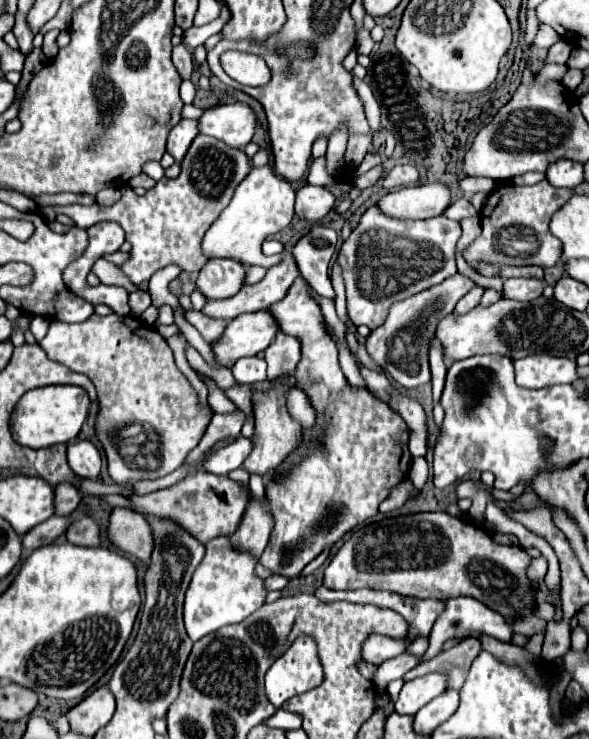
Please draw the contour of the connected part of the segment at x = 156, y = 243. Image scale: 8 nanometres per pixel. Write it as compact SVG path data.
M196 136L188 154L182 160L182 174L176 180L162 178L144 196L136 196L130 186L124 186L122 198L110 208L100 208L98 204L46 206L42 214L50 222L58 214L66 214L80 228L88 228L92 226L92 222L100 220L116 220L124 228L126 241L132 244L130 258L120 266L120 270L128 276L132 284L138 286L148 282L156 270L168 264L178 264L186 272L198 272L204 266L206 256L200 250L202 236L220 216L220 212L230 204L236 186L244 180L248 172L250 158L242 150L228 148L216 138Z

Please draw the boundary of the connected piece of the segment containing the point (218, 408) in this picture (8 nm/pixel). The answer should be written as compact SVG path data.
M204 380L206 382L206 386L208 386L208 402L210 402L210 406L212 406L212 410L216 412L216 414L224 414L224 412L232 412L232 410L236 410L236 406L222 394L222 390L212 382L212 380Z

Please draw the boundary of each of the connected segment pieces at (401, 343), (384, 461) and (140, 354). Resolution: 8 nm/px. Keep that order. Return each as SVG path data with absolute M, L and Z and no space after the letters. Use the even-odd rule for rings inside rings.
M462 274L446 278L442 284L432 286L420 294L414 294L410 300L402 300L392 306L388 320L374 330L366 340L366 350L370 358L390 374L404 388L416 388L430 382L428 368L428 346L434 338L434 330L440 318L450 314L456 302L474 286L474 282Z
M296 280L290 286L286 298L270 306L270 312L280 324L282 332L292 334L302 340L302 360L294 376L298 380L298 388L302 388L310 396L310 402L316 408L316 414L324 416L326 412L326 418L330 424L328 434L324 438L324 446L312 452L302 462L294 466L286 466L282 478L276 484L270 484L266 488L266 500L270 506L270 514L274 518L274 528L270 534L270 542L260 558L260 564L268 568L272 574L280 574L292 580L292 578L298 578L302 568L310 560L314 560L326 546L332 546L338 538L342 538L356 524L374 516L378 512L378 504L390 494L390 490L398 482L402 482L408 476L408 468L410 468L408 426L396 412L392 412L384 402L376 400L368 390L352 388L346 382L340 370L340 364L338 364L336 344L326 334L326 328L322 324L324 318L322 318L320 306L316 304L314 298L308 296L302 280Z
M92 314L88 320L80 324L68 324L60 320L50 322L48 334L38 342L42 350L48 354L48 358L68 366L74 372L86 374L98 392L100 400L100 414L96 418L96 434L98 440L104 446L106 458L108 458L108 472L116 484L128 484L128 482L138 482L138 480L156 480L160 474L170 474L176 468L180 468L186 460L186 456L198 446L208 422L210 414L198 406L198 396L186 376L176 368L174 356L166 340L148 324L144 324L140 318L130 318L130 316L98 316ZM130 424L150 424L154 434L158 436L156 442L152 444L140 444L140 470L138 468L128 468L124 458L118 454L114 448L112 436L120 432L120 428L130 426Z

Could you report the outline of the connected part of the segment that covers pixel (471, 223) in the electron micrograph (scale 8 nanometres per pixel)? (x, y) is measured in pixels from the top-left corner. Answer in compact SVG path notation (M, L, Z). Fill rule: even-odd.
M466 218L466 222L460 222L462 224L462 240L458 242L458 252L464 252L478 236L480 236L480 232L482 232L482 228L480 228L480 220L476 220L476 218Z

